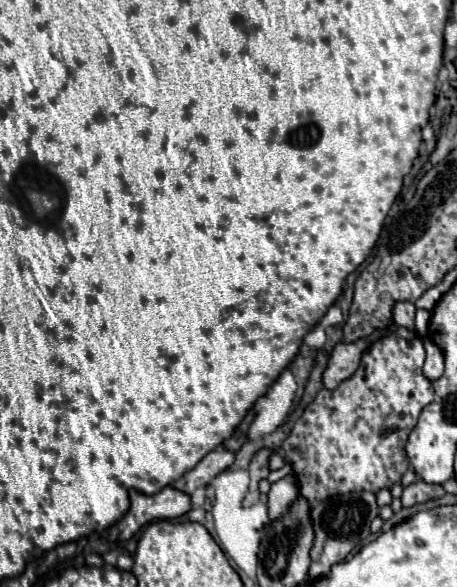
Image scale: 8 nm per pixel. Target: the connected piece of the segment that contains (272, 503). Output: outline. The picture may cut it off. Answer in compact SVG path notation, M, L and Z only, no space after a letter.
M286 476L278 482L274 482L268 492L270 518L278 518L280 514L284 514L284 510L288 510L288 502L292 502L292 498L296 498L296 496L298 496L298 486L296 486L294 476Z

